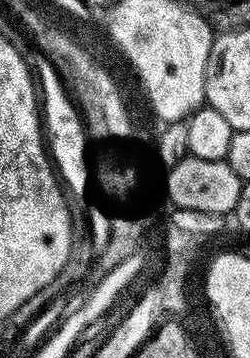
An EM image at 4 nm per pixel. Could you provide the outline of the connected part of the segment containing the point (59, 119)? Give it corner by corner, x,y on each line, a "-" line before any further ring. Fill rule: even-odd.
36,53
40,55
31,56
30,63
34,68
35,78
38,80
38,91
42,96
42,123
46,128
46,143
50,148
51,158
54,160
55,170
58,172
59,178
62,180
63,186
69,192
72,191
76,195
84,195
88,191
88,147
86,142
86,127
82,122
81,112
78,110
77,104
68,100
68,95
64,92
64,87
60,84
60,79
56,76
56,71
52,68
53,60
47,54

